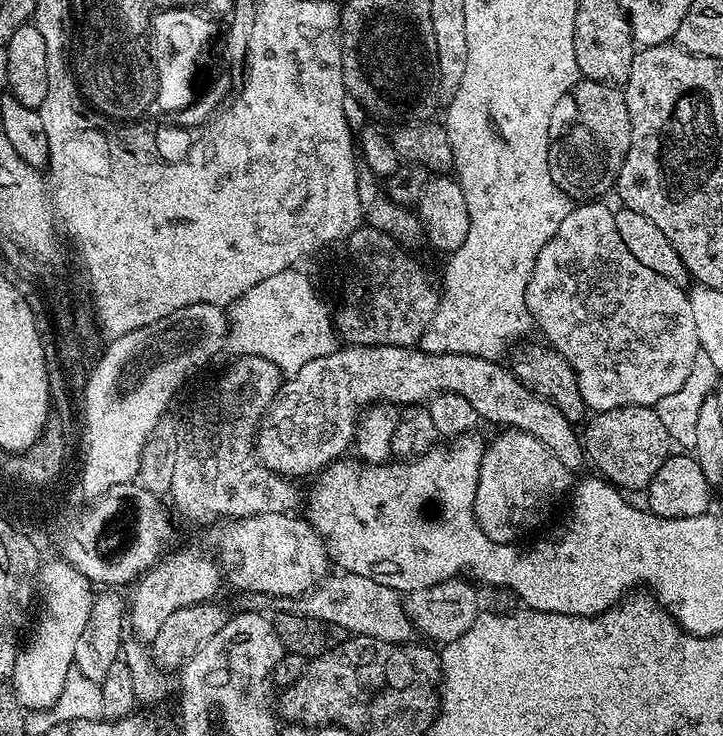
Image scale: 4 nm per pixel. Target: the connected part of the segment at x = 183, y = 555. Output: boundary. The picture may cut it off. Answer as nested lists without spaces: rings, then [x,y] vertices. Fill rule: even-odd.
[[[173,547],[171,551],[160,557],[156,565],[135,583],[130,603],[126,608],[126,620],[130,632],[141,642],[150,642],[154,634],[163,626],[166,617],[174,614],[174,610],[182,610],[182,606],[207,604],[222,585],[222,573],[219,563],[212,560],[200,548]]]

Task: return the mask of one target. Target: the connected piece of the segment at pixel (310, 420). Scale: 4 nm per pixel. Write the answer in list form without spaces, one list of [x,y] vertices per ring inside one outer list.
[[[349,344],[337,347],[334,352],[307,362],[306,366],[302,366],[297,373],[281,383],[278,394],[265,410],[260,427],[256,430],[254,445],[256,456],[261,464],[265,464],[271,472],[277,472],[280,476],[311,477],[313,474],[319,474],[332,461],[341,459],[347,453],[344,451],[347,448],[349,451],[353,447],[356,439],[356,421],[361,410],[379,405],[381,402],[388,406],[419,405],[421,402],[431,400],[437,392],[453,392],[462,394],[462,398],[466,398],[466,402],[474,406],[476,415],[481,421],[489,420],[492,424],[504,424],[500,426],[533,435],[572,474],[578,473],[579,468],[586,464],[586,453],[577,425],[563,417],[556,406],[546,402],[546,398],[538,398],[538,394],[526,390],[526,386],[518,382],[516,375],[502,365],[503,363],[494,360],[466,354],[443,352],[434,356],[431,352],[420,351],[416,346],[403,348]]]

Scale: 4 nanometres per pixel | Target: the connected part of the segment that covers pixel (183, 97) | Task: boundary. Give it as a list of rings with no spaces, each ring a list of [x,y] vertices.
[[[168,8],[165,12],[160,12],[152,20],[152,43],[151,47],[156,50],[159,63],[159,107],[163,109],[177,109],[183,107],[197,94],[197,89],[192,86],[192,75],[197,75],[198,65],[204,56],[204,47],[210,42],[209,27],[211,22],[207,15],[199,10],[191,12],[188,8]]]

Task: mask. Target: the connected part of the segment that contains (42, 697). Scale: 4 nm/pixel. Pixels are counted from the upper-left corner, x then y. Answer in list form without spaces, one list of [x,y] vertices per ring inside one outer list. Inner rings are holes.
[[[63,558],[41,563],[36,576],[38,585],[38,600],[44,605],[40,608],[40,617],[36,620],[36,629],[32,637],[17,651],[14,670],[10,677],[11,691],[15,692],[17,700],[28,710],[48,710],[59,705],[60,695],[66,685],[67,675],[74,667],[74,646],[78,646],[78,637],[86,626],[86,618],[90,618],[90,610],[94,599],[94,585],[81,574],[74,565]]]

